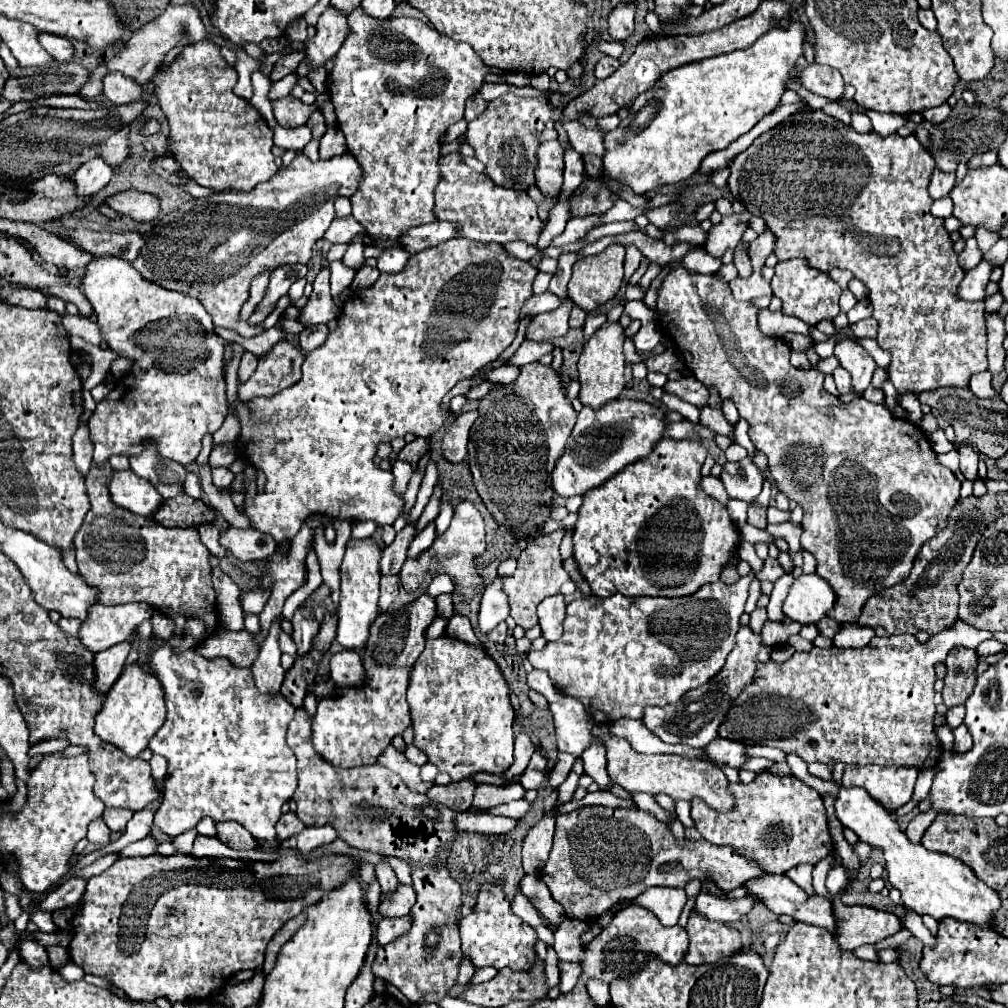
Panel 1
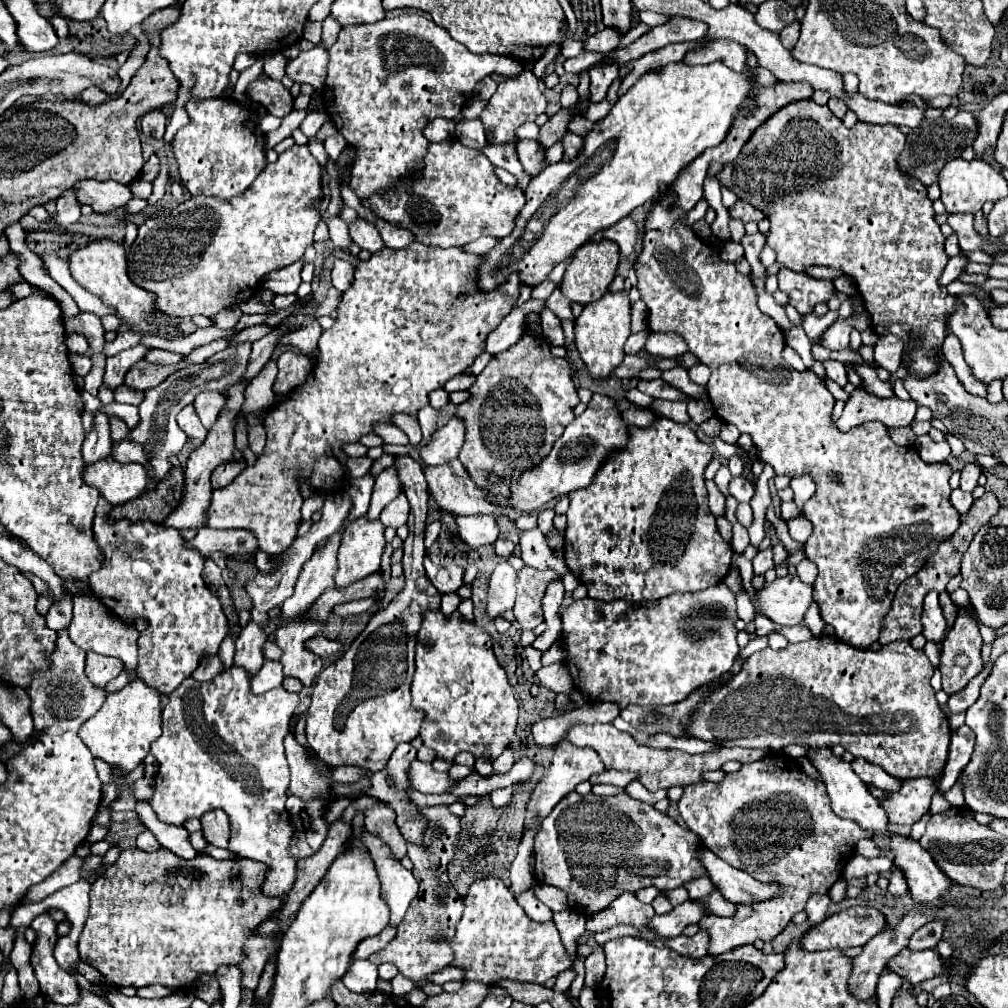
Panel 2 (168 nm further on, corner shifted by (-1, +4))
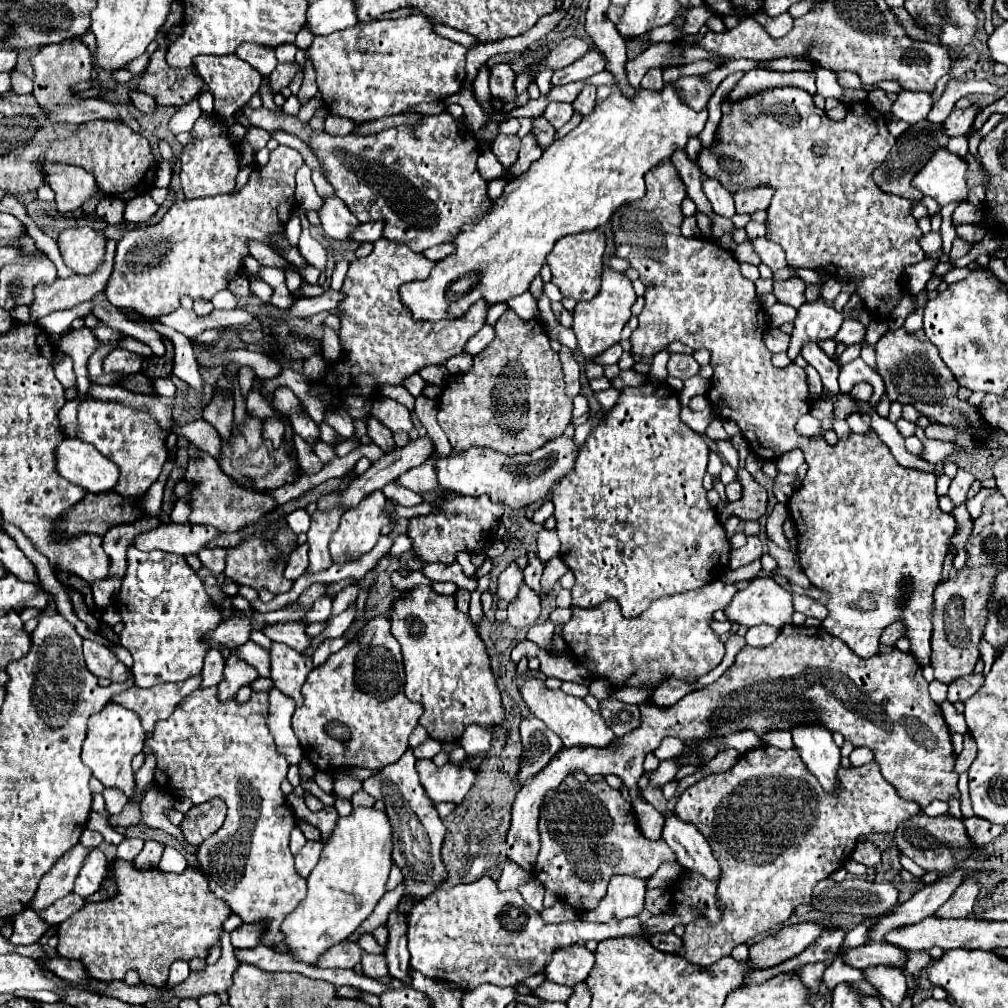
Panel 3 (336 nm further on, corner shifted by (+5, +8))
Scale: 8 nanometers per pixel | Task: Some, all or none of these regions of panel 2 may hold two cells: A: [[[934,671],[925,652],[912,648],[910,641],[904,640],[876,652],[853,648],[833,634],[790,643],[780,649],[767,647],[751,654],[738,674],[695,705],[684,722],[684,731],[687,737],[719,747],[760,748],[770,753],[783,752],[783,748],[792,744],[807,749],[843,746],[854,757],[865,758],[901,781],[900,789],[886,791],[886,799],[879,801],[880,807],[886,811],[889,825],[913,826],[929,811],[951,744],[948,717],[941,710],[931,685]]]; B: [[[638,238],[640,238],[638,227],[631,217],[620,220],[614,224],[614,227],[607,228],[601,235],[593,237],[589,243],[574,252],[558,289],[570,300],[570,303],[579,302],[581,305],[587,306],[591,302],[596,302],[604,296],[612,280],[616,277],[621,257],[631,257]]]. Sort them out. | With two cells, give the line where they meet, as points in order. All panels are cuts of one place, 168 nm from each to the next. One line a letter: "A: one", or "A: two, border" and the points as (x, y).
A: two, border (901, 781), (913, 777), (926, 777), (935, 782)
B: two, border (600, 235), (611, 239), (617, 245), (621, 256)

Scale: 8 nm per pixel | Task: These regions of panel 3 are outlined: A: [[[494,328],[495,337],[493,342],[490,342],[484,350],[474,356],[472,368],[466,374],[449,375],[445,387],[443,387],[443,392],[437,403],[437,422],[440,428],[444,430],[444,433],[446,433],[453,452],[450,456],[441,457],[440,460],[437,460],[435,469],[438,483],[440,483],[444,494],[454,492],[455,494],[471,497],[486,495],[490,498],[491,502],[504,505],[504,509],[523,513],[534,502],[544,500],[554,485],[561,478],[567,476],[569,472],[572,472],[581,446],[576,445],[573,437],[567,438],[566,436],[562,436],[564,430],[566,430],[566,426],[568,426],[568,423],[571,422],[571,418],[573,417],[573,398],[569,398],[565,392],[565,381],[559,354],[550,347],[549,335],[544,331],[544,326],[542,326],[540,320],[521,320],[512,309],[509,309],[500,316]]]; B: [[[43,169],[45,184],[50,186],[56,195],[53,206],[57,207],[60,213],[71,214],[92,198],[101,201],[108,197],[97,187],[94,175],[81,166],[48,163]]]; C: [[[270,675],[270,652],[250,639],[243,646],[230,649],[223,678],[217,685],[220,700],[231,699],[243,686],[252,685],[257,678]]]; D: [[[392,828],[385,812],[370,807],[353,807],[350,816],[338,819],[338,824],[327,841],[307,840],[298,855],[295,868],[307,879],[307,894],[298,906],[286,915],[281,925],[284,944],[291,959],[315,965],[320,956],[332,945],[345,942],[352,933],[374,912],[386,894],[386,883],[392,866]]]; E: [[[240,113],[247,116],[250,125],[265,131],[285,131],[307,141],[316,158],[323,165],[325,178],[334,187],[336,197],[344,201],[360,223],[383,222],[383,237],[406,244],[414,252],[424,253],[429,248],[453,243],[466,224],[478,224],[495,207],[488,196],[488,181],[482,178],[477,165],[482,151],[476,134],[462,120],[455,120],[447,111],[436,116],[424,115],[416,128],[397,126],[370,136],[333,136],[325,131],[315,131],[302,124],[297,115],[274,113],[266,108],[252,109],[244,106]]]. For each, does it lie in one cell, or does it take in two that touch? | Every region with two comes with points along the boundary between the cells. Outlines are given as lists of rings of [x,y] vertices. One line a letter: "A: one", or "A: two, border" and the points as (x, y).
A: two, border (561, 436), (552, 438), (542, 447), (527, 453), (513, 455), (486, 446), (453, 451)
B: one
C: two, border (238, 647), (237, 653), (257, 671), (259, 676)
D: two, border (323, 843), (318, 861), (309, 872), (307, 878)
E: one

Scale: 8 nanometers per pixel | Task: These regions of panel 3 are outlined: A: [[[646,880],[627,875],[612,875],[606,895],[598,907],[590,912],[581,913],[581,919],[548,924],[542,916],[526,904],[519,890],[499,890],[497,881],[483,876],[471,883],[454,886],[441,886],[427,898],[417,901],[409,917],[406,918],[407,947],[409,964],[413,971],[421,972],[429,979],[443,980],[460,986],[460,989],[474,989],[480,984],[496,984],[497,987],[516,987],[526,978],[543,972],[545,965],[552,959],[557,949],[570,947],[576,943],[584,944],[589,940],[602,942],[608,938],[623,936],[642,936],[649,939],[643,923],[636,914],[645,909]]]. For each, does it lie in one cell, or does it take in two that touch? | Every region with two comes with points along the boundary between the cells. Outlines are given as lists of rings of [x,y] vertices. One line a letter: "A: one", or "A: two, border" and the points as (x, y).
A: two, border (635, 914), (612, 918), (606, 921), (580, 919)

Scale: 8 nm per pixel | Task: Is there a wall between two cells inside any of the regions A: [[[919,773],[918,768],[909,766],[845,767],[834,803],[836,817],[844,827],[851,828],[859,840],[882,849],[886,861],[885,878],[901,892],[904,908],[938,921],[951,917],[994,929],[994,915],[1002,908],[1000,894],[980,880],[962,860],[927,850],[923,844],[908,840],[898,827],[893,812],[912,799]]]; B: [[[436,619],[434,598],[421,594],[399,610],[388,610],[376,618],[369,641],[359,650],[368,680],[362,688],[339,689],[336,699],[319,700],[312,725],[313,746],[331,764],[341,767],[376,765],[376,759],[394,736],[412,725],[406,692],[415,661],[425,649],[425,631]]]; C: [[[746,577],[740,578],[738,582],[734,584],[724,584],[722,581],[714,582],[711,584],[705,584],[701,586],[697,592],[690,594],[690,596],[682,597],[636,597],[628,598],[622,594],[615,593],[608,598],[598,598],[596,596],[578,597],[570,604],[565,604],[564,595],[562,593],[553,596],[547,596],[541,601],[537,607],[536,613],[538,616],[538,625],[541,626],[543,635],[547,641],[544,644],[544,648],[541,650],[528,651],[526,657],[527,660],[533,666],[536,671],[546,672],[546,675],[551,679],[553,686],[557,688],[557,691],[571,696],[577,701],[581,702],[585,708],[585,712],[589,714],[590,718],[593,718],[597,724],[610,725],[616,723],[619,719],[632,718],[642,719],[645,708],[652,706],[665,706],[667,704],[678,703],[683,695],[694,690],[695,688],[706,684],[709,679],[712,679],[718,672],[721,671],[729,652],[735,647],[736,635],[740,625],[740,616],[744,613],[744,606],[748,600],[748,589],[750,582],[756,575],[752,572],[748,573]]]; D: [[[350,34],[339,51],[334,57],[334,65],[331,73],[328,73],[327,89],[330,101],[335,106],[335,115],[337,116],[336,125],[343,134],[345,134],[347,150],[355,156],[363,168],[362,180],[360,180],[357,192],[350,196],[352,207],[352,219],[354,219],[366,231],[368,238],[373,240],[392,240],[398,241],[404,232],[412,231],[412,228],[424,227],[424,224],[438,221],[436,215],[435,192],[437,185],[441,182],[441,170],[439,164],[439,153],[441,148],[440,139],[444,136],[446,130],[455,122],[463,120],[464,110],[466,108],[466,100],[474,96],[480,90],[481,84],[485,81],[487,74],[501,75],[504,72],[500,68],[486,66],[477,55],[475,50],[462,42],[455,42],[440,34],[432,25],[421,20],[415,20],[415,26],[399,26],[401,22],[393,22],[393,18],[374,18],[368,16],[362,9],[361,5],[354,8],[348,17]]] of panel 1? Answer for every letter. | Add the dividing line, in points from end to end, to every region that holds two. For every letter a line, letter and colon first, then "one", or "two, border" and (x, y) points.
A: two, border (841, 787), (862, 787), (880, 805), (892, 813)
B: one
C: two, border (566, 605), (564, 619), (561, 624), (561, 634), (556, 639), (548, 641)
D: one

